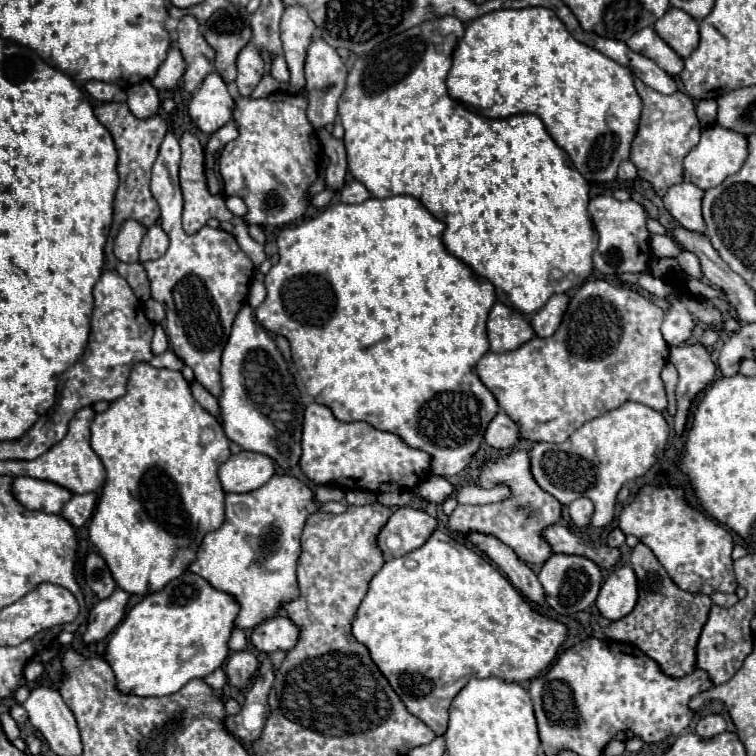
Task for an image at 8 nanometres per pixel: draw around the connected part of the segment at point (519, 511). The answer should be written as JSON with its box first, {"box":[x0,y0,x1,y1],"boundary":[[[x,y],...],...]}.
{"box":[448,449,562,565],"boundary":[[[512,449],[508,455],[494,455],[488,457],[478,473],[478,481],[482,487],[492,489],[498,485],[504,485],[510,489],[510,497],[500,503],[490,505],[458,505],[452,515],[448,517],[448,527],[452,531],[468,535],[470,531],[492,535],[500,543],[508,545],[520,561],[526,565],[544,565],[552,557],[550,545],[546,545],[546,539],[542,537],[542,529],[550,527],[560,519],[562,505],[556,497],[546,493],[532,477],[530,473],[530,455],[526,449]]]}

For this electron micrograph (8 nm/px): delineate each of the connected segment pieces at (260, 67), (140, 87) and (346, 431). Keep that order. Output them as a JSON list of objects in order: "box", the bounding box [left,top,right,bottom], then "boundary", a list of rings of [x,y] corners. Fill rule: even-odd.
[{"box":[236,43,264,97],"boundary":[[[248,43],[242,49],[242,53],[238,53],[236,67],[238,67],[238,77],[236,77],[238,91],[240,91],[240,95],[248,97],[254,91],[254,87],[258,85],[260,77],[264,75],[264,61],[260,57],[260,51]]]},{"box":[128,81,160,119],"boundary":[[[140,81],[128,89],[128,107],[138,119],[148,119],[160,107],[158,91],[150,81]]]},{"box":[300,403,428,493],"boundary":[[[312,403],[304,411],[300,469],[318,485],[336,483],[342,491],[366,489],[372,493],[410,491],[426,475],[428,461],[428,453],[408,447],[400,437],[368,423],[342,423],[324,405]]]}]

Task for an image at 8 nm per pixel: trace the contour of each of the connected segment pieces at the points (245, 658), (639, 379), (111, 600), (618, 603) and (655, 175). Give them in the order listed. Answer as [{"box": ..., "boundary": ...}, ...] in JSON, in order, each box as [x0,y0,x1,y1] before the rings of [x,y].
[{"box":[226,651,258,689],"boundary":[[[236,651],[230,655],[230,659],[226,663],[228,681],[238,689],[248,687],[248,683],[256,675],[256,671],[258,671],[258,659],[250,651]]]},{"box":[476,279,670,443],"boundary":[[[604,279],[586,281],[570,299],[568,311],[558,327],[558,331],[548,339],[530,339],[516,351],[508,353],[486,353],[478,365],[476,373],[480,381],[492,391],[500,409],[518,425],[518,433],[528,441],[550,441],[562,443],[572,431],[582,427],[586,421],[600,417],[626,401],[636,401],[648,405],[656,411],[666,409],[666,391],[660,379],[660,371],[670,355],[668,343],[660,333],[664,313],[660,307],[650,303],[640,293],[612,285]]]},{"box":[82,589,130,645],"boundary":[[[116,589],[110,597],[106,597],[94,605],[94,609],[90,611],[90,617],[88,617],[88,629],[82,637],[84,645],[88,645],[92,641],[102,641],[108,633],[112,633],[112,629],[124,617],[122,609],[126,609],[128,599],[130,599],[130,593]]]},{"box":[596,567,638,621],"boundary":[[[618,567],[604,581],[596,599],[596,607],[604,619],[618,621],[634,609],[636,599],[638,599],[638,587],[634,571],[630,567]]]},{"box":[630,77,700,197],"boundary":[[[634,77],[636,91],[644,103],[642,107],[642,117],[638,123],[636,137],[630,147],[630,161],[638,169],[638,177],[646,179],[652,183],[654,191],[662,197],[668,187],[684,181],[684,167],[682,161],[686,153],[696,147],[700,141],[700,123],[694,113],[694,103],[686,93],[674,93],[674,95],[662,95],[648,85],[644,85],[638,77]]]}]

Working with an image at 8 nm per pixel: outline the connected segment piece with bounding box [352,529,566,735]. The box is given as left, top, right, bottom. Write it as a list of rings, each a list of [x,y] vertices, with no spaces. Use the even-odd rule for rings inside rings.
[[[436,529],[422,547],[386,561],[372,577],[370,589],[354,615],[352,635],[358,643],[366,645],[372,661],[406,709],[422,719],[436,735],[444,735],[451,702],[472,677],[500,677],[506,683],[522,683],[538,677],[548,669],[558,647],[564,643],[566,627],[540,615],[476,551]]]

